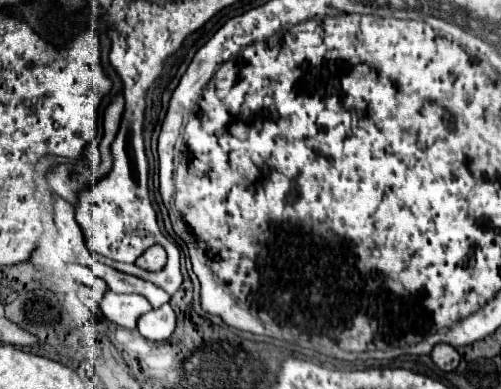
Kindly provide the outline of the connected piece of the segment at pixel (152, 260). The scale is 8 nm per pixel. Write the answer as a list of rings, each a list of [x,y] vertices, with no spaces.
[[[160,245],[146,249],[146,253],[136,259],[136,265],[146,271],[160,271],[166,265],[166,251]]]

